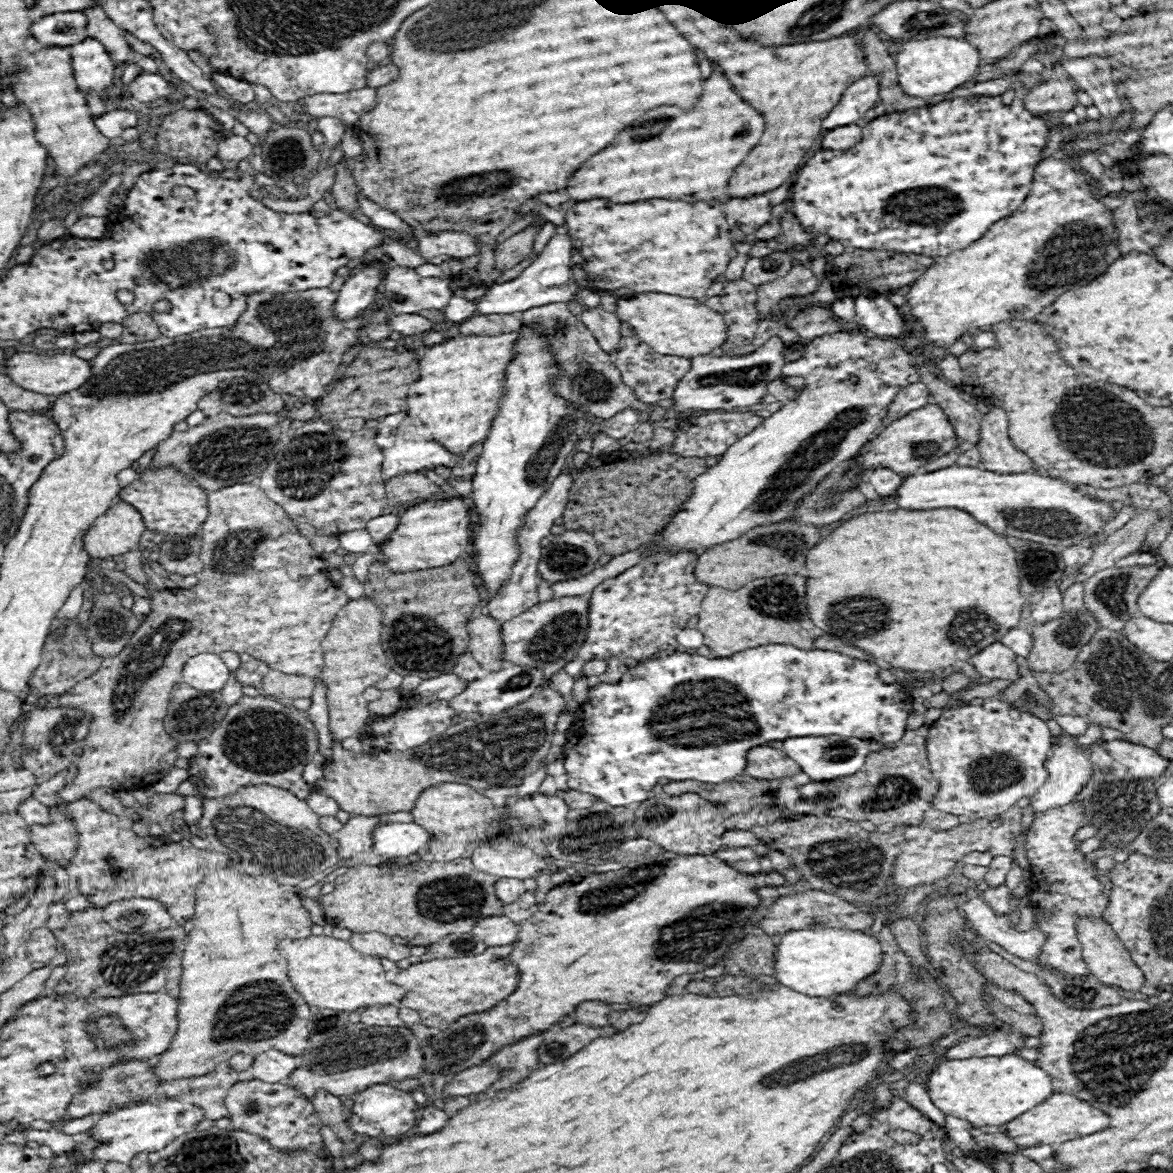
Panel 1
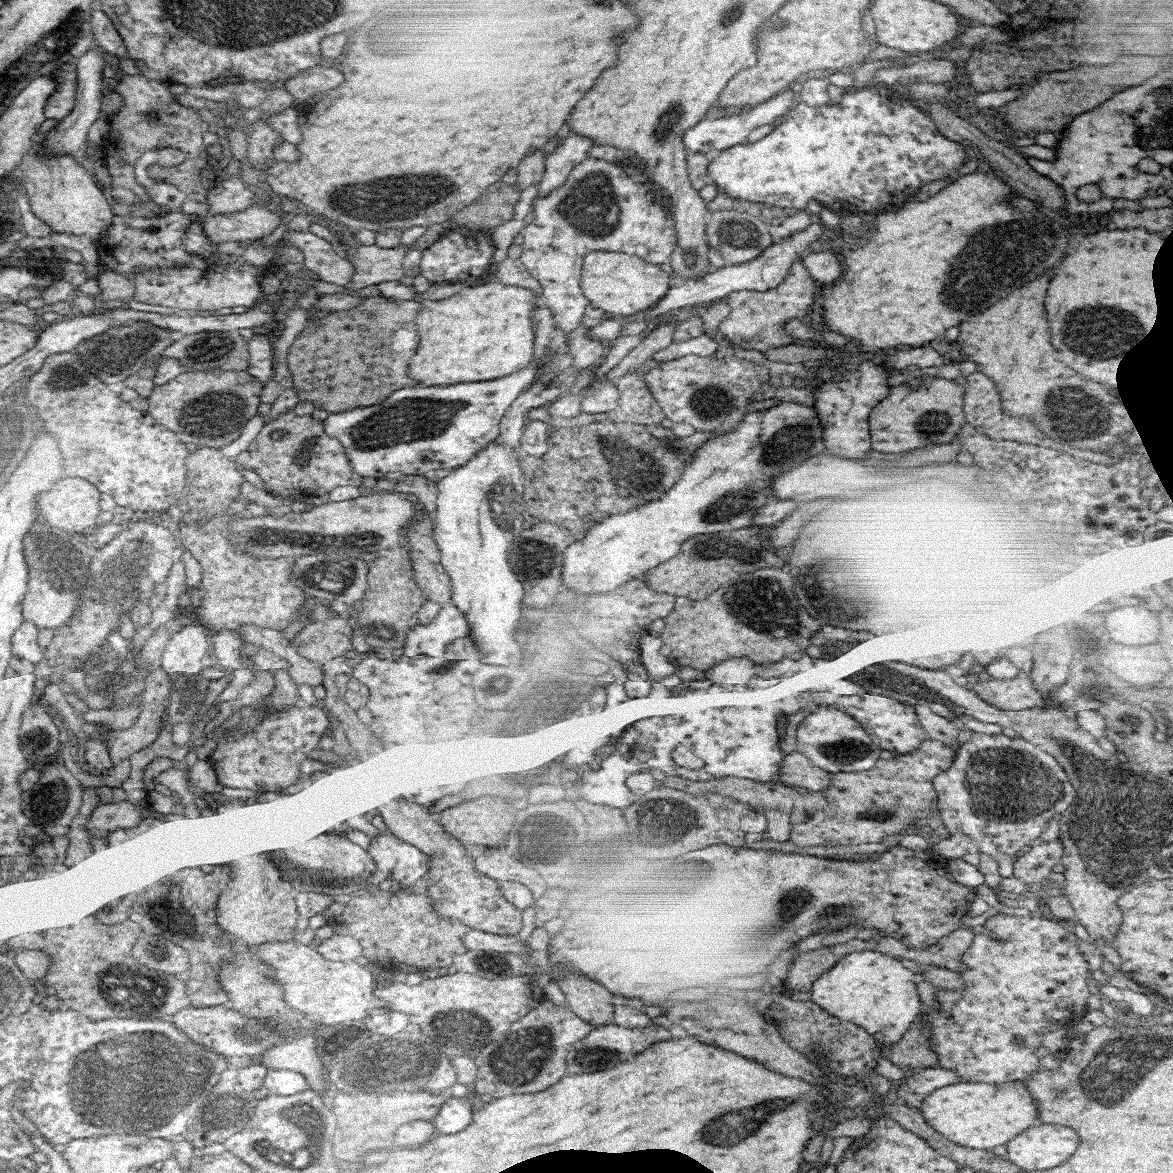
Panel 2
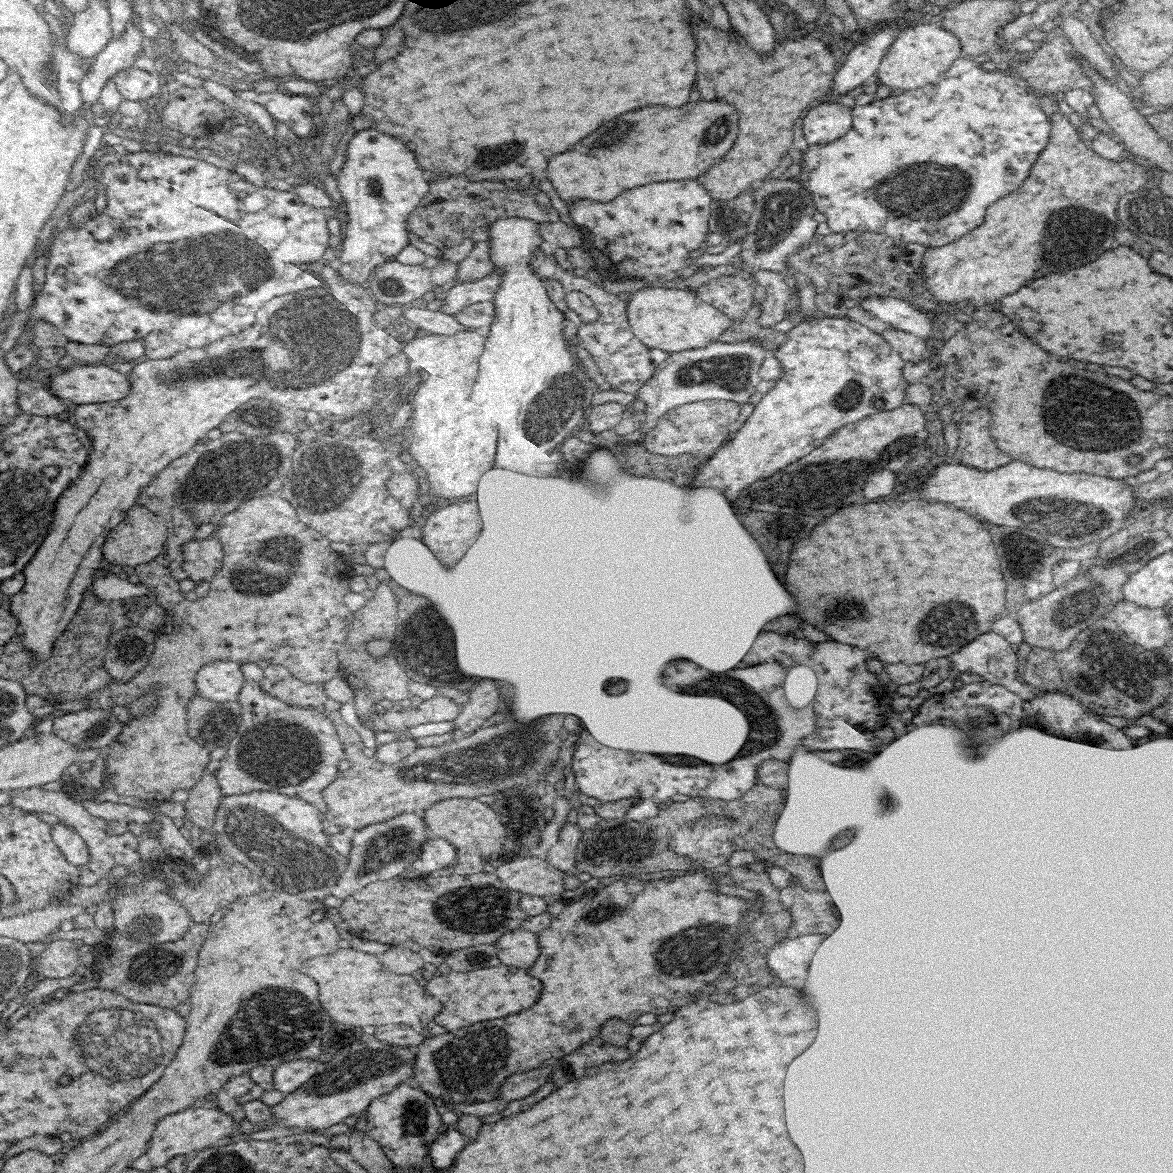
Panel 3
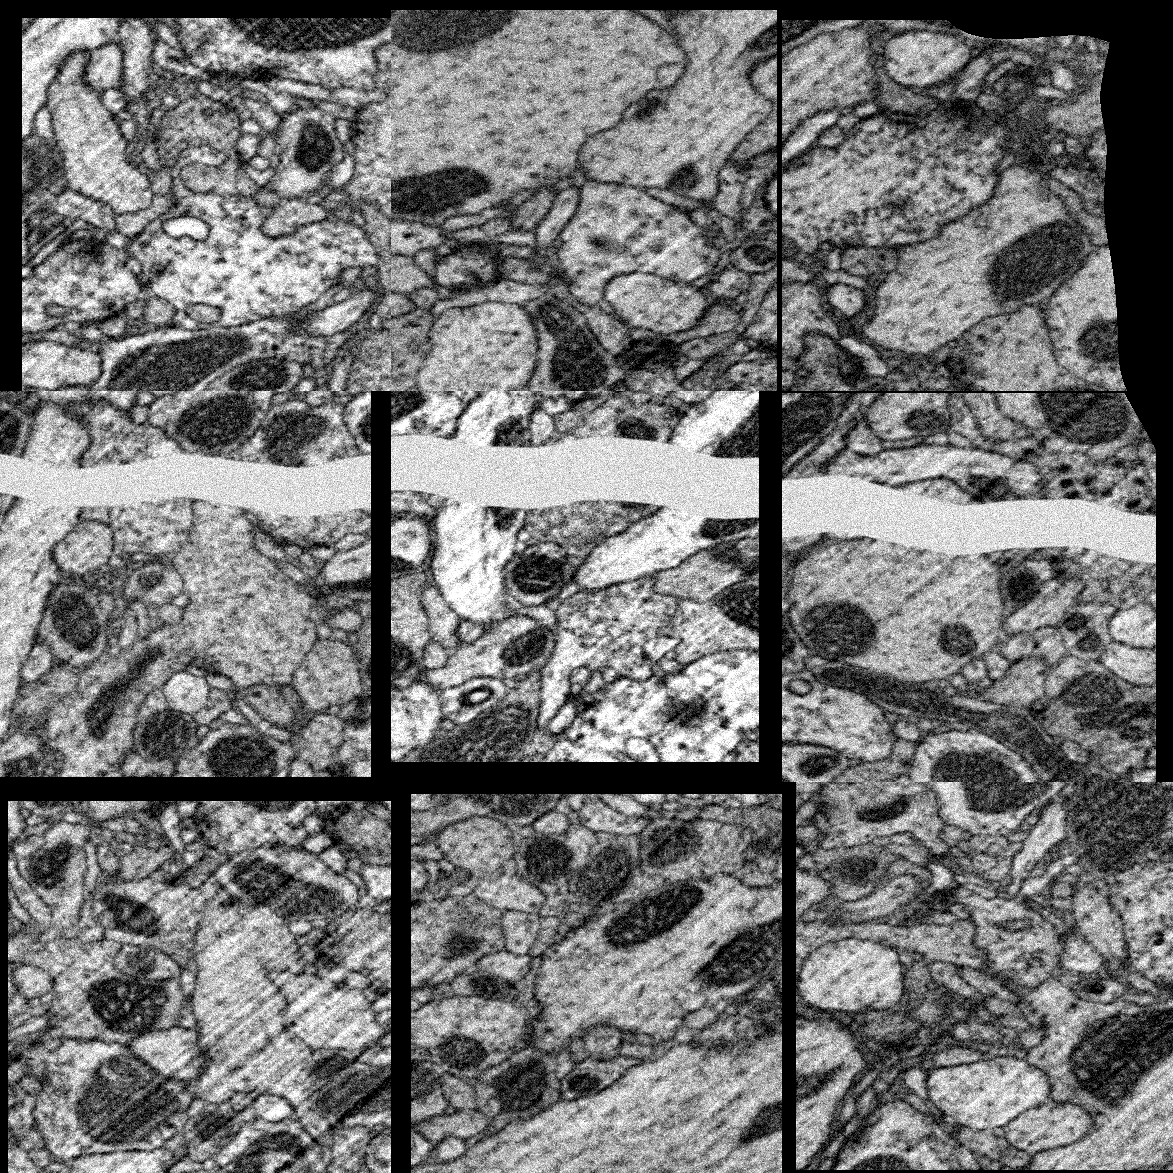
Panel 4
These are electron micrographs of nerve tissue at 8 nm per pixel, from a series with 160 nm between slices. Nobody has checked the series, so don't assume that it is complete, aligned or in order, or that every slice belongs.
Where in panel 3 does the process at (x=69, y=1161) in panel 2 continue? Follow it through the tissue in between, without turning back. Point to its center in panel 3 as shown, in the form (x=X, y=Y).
(x=195, y=1129)

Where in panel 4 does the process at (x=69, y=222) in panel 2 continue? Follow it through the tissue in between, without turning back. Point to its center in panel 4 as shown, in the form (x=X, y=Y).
(x=93, y=152)

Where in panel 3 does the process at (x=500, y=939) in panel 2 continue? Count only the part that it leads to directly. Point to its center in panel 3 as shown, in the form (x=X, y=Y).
(x=520, y=949)

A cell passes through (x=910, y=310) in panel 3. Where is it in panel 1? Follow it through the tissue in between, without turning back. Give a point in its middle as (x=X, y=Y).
(x=881, y=316)

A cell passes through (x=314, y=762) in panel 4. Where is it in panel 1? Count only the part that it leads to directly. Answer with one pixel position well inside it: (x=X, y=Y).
(x=354, y=659)

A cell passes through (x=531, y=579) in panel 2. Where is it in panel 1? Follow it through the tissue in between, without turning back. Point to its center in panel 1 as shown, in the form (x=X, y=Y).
(x=573, y=554)

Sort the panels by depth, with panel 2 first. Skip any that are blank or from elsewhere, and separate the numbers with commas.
2, 4, 1, 3

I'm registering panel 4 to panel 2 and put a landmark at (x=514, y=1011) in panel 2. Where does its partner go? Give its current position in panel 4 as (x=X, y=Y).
(x=511, y=1034)

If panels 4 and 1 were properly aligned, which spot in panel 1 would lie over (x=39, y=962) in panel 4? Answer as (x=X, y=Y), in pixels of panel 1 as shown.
(x=32, y=924)

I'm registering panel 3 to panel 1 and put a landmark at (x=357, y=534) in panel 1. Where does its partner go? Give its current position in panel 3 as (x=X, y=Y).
(x=372, y=546)

